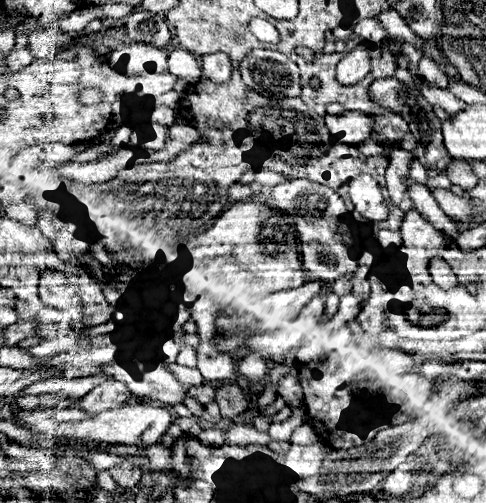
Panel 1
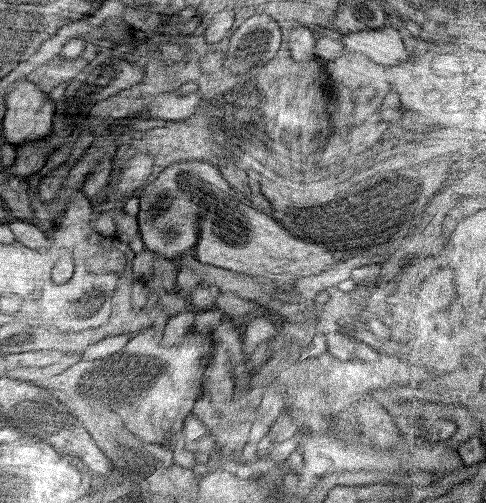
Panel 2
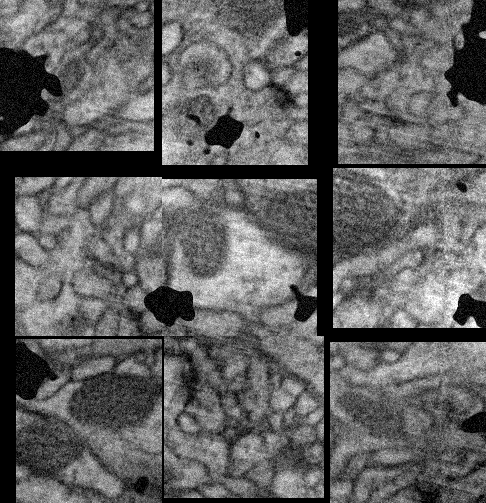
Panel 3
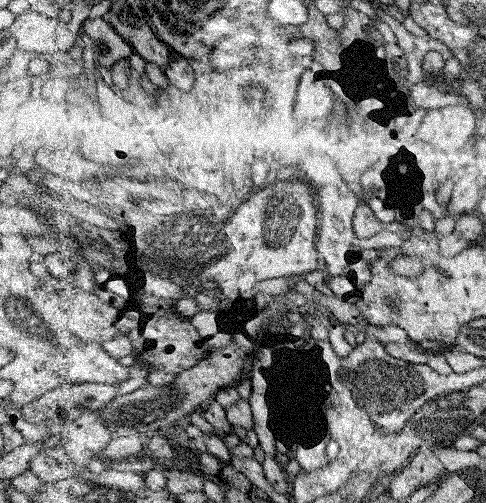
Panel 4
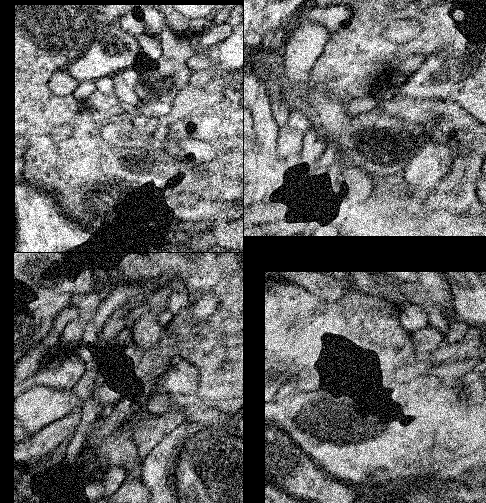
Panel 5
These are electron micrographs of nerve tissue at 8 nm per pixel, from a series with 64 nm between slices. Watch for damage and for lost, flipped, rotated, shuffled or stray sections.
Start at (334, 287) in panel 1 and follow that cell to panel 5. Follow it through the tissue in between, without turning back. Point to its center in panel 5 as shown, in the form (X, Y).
(428, 341)

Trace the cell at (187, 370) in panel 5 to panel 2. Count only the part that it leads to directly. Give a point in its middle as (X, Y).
(176, 106)

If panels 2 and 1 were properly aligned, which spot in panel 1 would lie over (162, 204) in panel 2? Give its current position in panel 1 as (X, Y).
(337, 231)

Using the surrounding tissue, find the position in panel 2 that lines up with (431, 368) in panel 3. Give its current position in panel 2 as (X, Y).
(402, 379)

